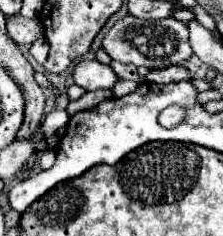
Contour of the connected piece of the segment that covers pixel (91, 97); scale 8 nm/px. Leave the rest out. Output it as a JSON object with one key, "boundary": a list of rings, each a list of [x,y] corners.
{"boundary":[[[112,89],[86,92],[79,100],[70,101],[66,111],[71,117],[77,112],[94,107],[103,100],[111,97],[113,97]]]}

